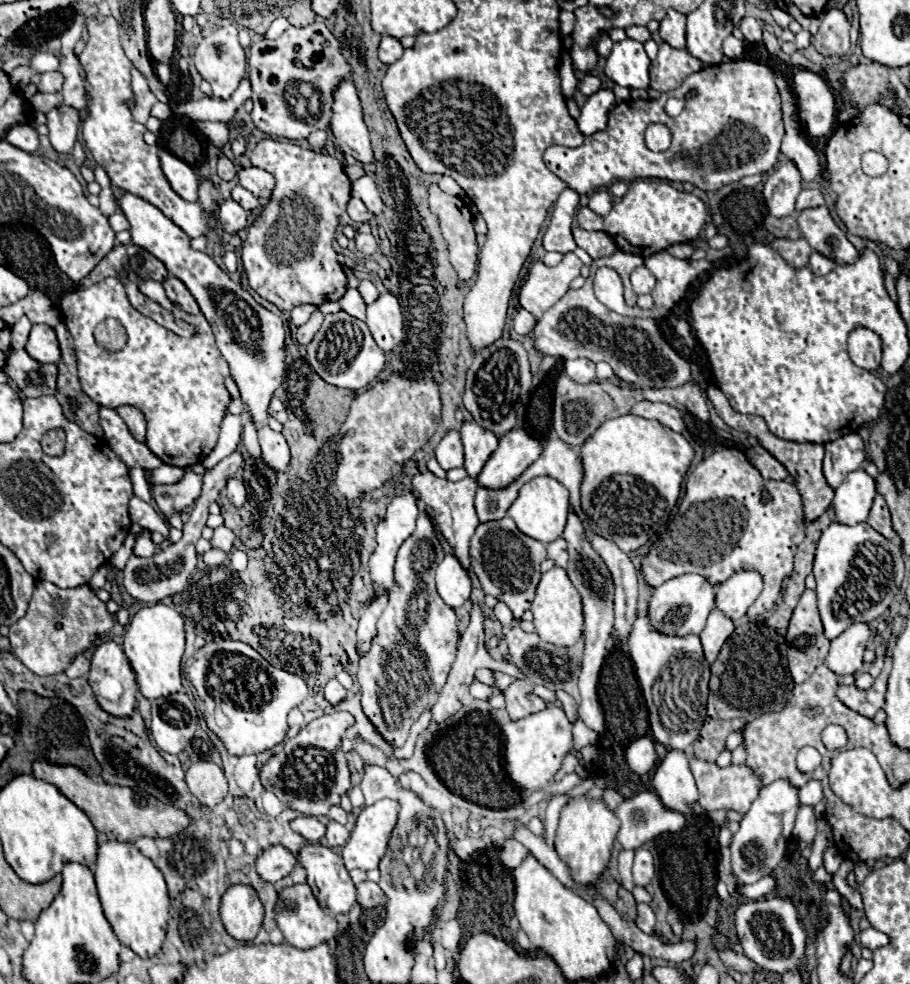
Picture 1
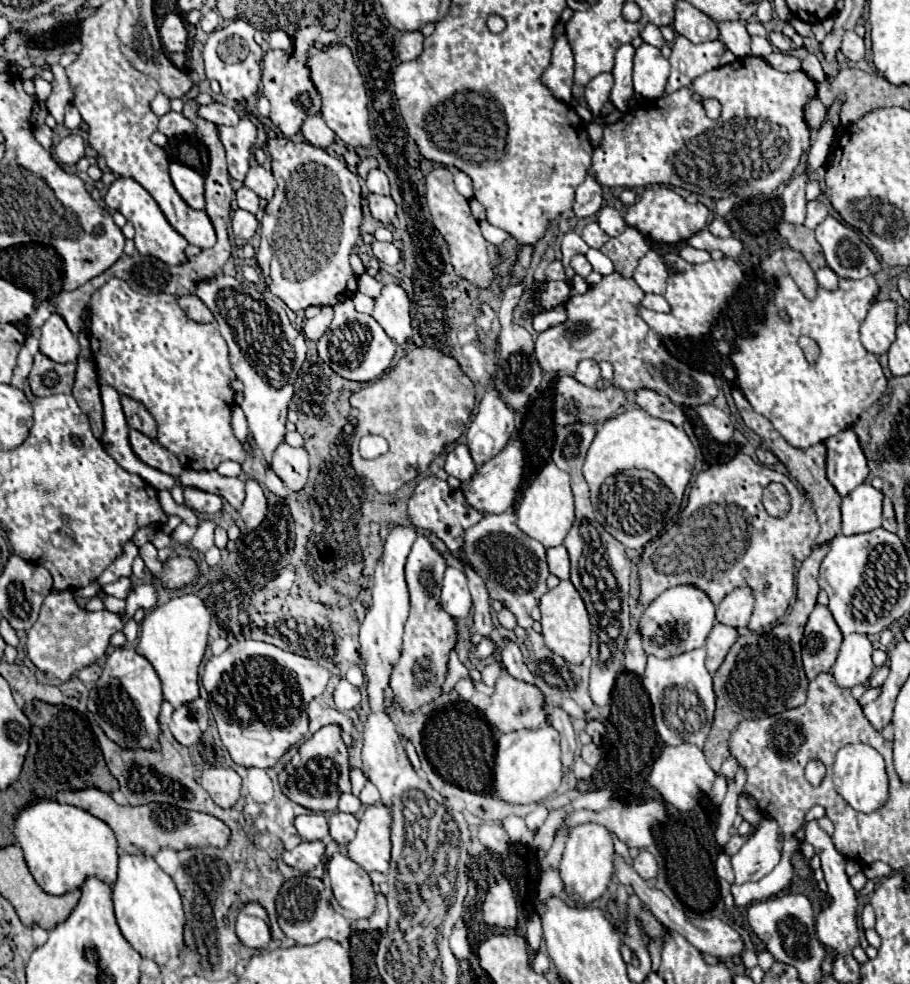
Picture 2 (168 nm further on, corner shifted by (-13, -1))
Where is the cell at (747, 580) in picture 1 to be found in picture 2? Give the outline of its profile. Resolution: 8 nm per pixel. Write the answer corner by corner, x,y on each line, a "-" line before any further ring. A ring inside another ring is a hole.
737,588
727,594
717,606
715,620
725,626
743,628
747,626
753,612
753,592
749,588

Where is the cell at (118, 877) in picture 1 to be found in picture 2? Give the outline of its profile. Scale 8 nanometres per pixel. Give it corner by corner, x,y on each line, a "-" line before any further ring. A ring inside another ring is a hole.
119,856
119,878
113,886
113,904
117,924
125,940
143,956
163,966
183,950
183,906
175,882
165,874
151,856

